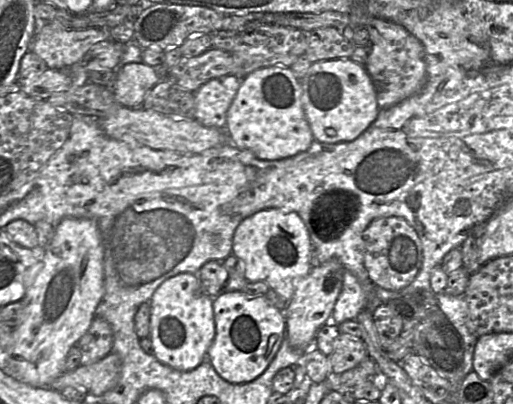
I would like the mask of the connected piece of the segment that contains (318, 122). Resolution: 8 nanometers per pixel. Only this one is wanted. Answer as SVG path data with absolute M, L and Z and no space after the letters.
M350 58L312 63L301 79L301 87L303 109L315 141L327 144L352 141L378 116L380 109L373 82L364 65Z

